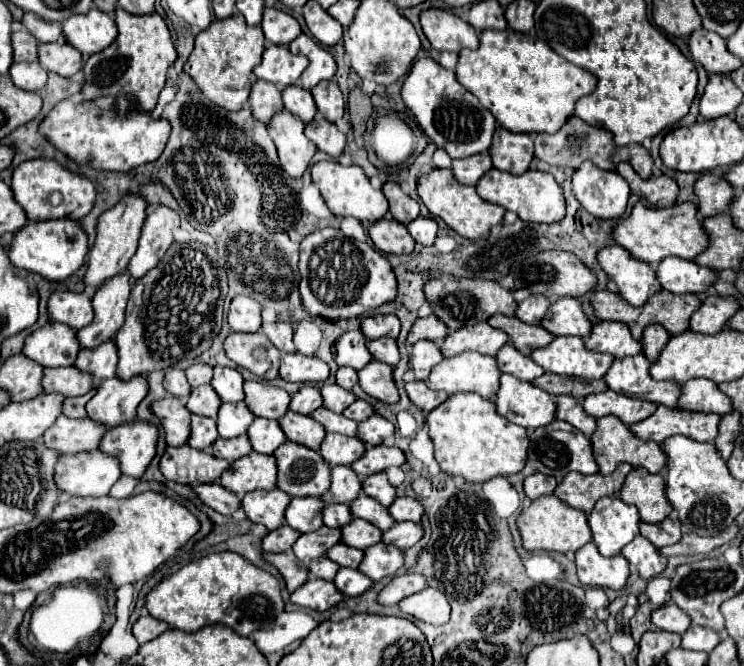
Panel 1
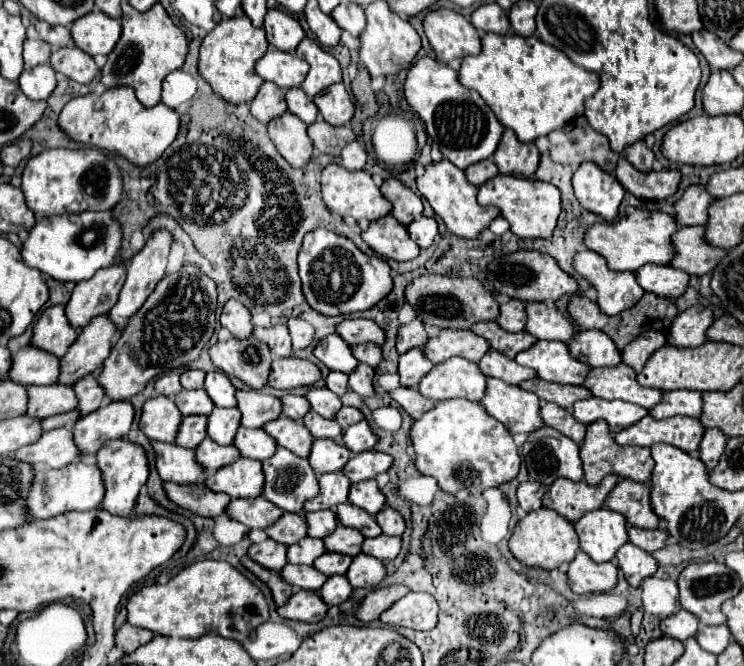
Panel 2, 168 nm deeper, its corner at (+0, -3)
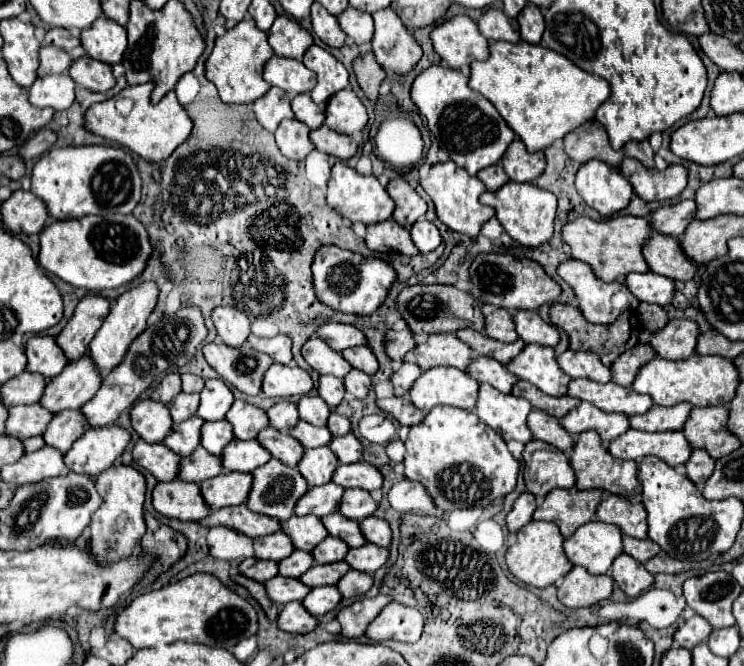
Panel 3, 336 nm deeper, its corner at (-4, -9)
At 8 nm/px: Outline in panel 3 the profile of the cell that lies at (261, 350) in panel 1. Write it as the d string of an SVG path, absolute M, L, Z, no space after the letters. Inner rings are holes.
M223 342L205 344L203 354L211 368L215 368L227 384L245 394L261 394L263 374L273 364L273 358L263 352L257 352L249 346L231 348Z

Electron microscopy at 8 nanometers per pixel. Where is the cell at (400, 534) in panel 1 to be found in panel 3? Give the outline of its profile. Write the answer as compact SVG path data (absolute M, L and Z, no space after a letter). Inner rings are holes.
M365 544L357 550L349 550L347 554L347 564L353 570L361 570L361 572L369 572L373 574L375 570L379 570L381 566L385 566L389 558L389 548L381 548L381 546L373 546L373 544Z

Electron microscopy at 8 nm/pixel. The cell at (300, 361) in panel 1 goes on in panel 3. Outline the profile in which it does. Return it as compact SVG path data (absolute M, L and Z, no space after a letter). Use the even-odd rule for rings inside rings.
M273 364L263 378L263 394L271 398L289 398L289 396L305 396L313 388L313 380L309 372L299 366L283 366Z

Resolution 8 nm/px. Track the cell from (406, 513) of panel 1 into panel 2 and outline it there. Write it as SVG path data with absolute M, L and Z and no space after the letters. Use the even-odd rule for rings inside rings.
M385 506L377 516L375 522L381 526L381 532L387 536L401 536L405 530L405 522L401 518L401 514L389 506Z

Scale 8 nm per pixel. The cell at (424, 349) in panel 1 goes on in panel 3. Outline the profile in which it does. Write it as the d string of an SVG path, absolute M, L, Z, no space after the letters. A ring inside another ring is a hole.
M403 362L403 366L391 376L391 382L395 386L395 396L403 396L409 392L413 382L421 376L421 368L415 362Z

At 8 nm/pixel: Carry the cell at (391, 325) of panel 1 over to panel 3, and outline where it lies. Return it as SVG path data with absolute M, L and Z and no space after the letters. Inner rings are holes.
M323 324L317 330L317 336L323 338L337 352L365 344L365 334L361 334L361 330L351 324Z

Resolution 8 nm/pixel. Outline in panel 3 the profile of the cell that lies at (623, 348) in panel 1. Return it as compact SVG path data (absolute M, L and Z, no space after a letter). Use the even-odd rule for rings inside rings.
M567 350L557 356L557 362L571 378L587 378L603 384L611 380L611 368L607 368L601 358L597 358L597 354L589 354L583 350Z

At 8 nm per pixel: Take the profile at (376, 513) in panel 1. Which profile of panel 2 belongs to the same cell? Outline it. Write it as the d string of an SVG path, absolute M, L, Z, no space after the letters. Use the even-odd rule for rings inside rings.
M345 502L337 506L337 522L347 528L359 530L365 538L373 538L381 534L381 528L377 528L377 522L367 512L361 512L361 508Z

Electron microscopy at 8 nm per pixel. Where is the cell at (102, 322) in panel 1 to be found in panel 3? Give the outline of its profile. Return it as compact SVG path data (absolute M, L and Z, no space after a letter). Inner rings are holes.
M83 354L77 362L69 362L57 378L47 382L41 406L51 412L61 412L65 408L81 408L87 400L95 396L101 386L101 376L89 354Z

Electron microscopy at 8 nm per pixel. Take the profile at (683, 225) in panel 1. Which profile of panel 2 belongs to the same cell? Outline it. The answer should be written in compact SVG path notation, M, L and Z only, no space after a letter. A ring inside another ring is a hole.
M631 208L623 218L613 222L595 222L589 232L585 232L585 246L607 260L607 266L615 272L635 272L645 264L669 264L671 250L671 234L677 230L677 224L671 214L651 212L643 208Z

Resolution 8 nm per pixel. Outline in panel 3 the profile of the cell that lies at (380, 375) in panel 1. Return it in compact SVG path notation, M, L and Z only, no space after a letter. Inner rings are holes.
M351 370L345 378L345 390L351 392L355 398L365 398L367 392L369 392L369 386L371 386L371 378L369 374L361 372L361 370Z

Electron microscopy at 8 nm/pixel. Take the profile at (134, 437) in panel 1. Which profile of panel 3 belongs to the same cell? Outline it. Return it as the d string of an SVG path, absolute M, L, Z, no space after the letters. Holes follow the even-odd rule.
M115 464L111 470L105 470L105 474L99 474L95 478L95 488L103 498L103 504L93 514L91 520L91 538L89 538L89 550L95 554L97 562L117 562L119 558L125 558L133 552L135 542L145 532L145 520L143 520L143 502L145 502L145 478L139 470Z

